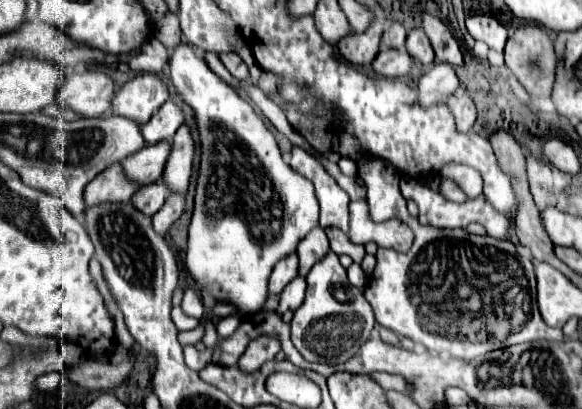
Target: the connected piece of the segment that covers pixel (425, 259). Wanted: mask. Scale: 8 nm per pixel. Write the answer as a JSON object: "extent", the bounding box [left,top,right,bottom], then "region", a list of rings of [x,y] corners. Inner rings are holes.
{"extent":[359,156,563,358],"region":[[[363,156],[359,160],[359,176],[367,184],[371,218],[375,222],[399,218],[415,232],[415,244],[409,252],[399,254],[395,250],[379,248],[375,254],[377,266],[365,286],[365,298],[373,306],[375,318],[383,328],[411,338],[413,342],[421,342],[429,350],[449,352],[455,358],[475,356],[471,346],[475,336],[481,336],[479,340],[485,342],[485,352],[521,342],[563,340],[559,328],[549,328],[543,322],[537,310],[533,264],[525,256],[519,260],[513,242],[491,236],[473,236],[461,228],[445,230],[419,224],[419,220],[407,212],[405,198],[399,192],[399,172],[389,162],[383,162],[383,158]],[[471,296],[483,298],[483,310],[473,312],[475,304],[471,310],[457,308],[457,298]]]}

